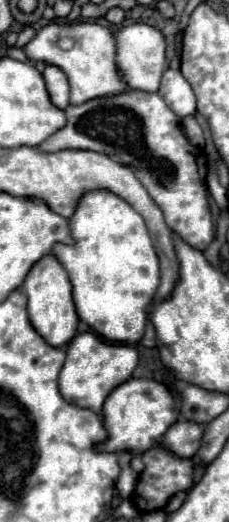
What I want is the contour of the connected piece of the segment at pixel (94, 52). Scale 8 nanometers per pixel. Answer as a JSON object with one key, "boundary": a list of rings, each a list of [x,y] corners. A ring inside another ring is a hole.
{"boundary":[[[51,21],[23,49],[31,61],[43,61],[63,69],[71,85],[71,105],[81,105],[89,99],[115,95],[129,89],[115,67],[115,37],[99,23]]]}

